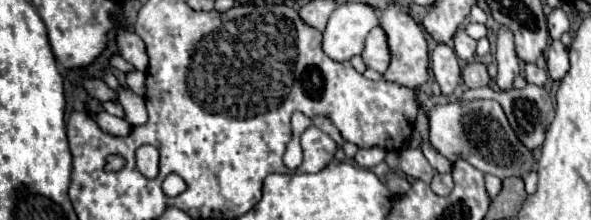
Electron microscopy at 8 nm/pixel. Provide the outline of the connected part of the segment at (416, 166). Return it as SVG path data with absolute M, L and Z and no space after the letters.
M405 149L399 155L399 167L411 179L419 179L425 183L431 183L433 179L433 167L429 165L421 149Z

